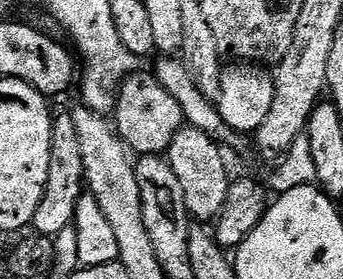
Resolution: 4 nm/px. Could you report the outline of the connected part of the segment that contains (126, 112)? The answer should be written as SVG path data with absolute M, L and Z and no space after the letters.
M139 71L122 82L122 88L116 94L112 121L127 150L143 157L165 154L172 139L184 128L180 103L164 91L157 76L150 74L149 77L145 71Z

